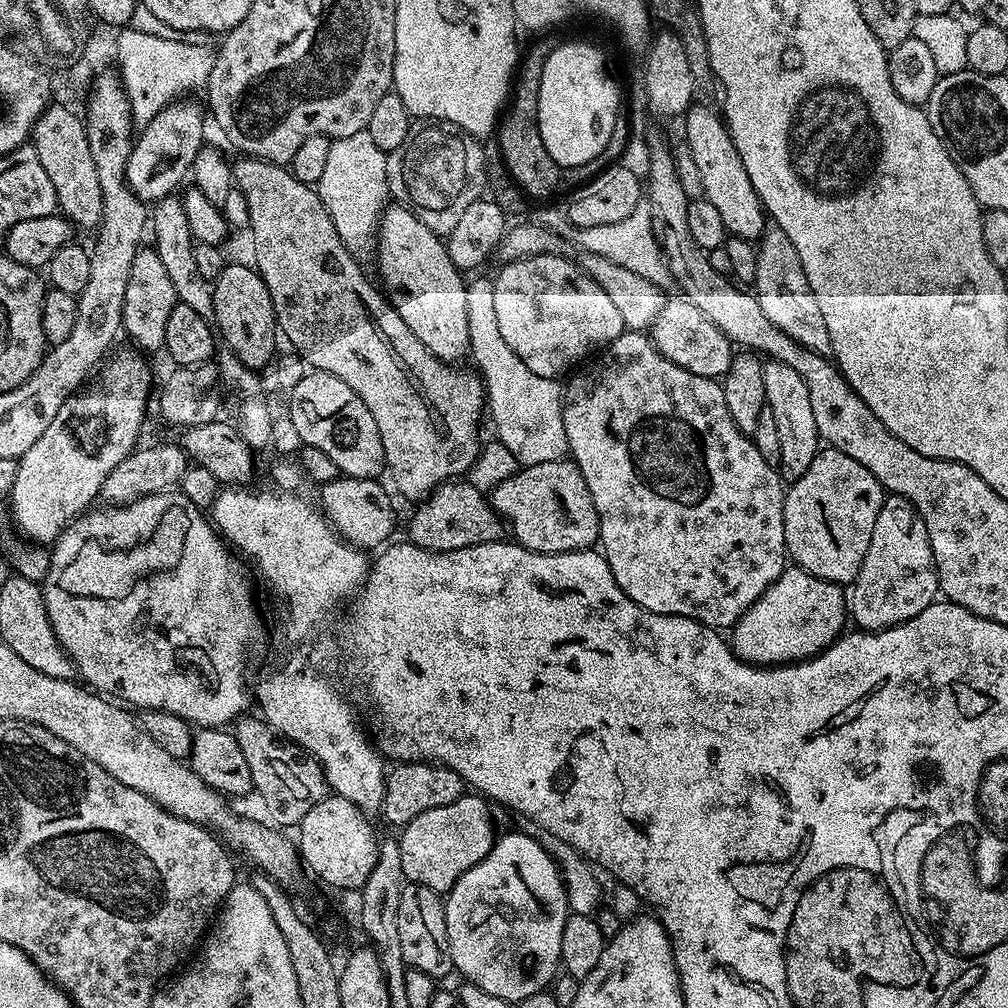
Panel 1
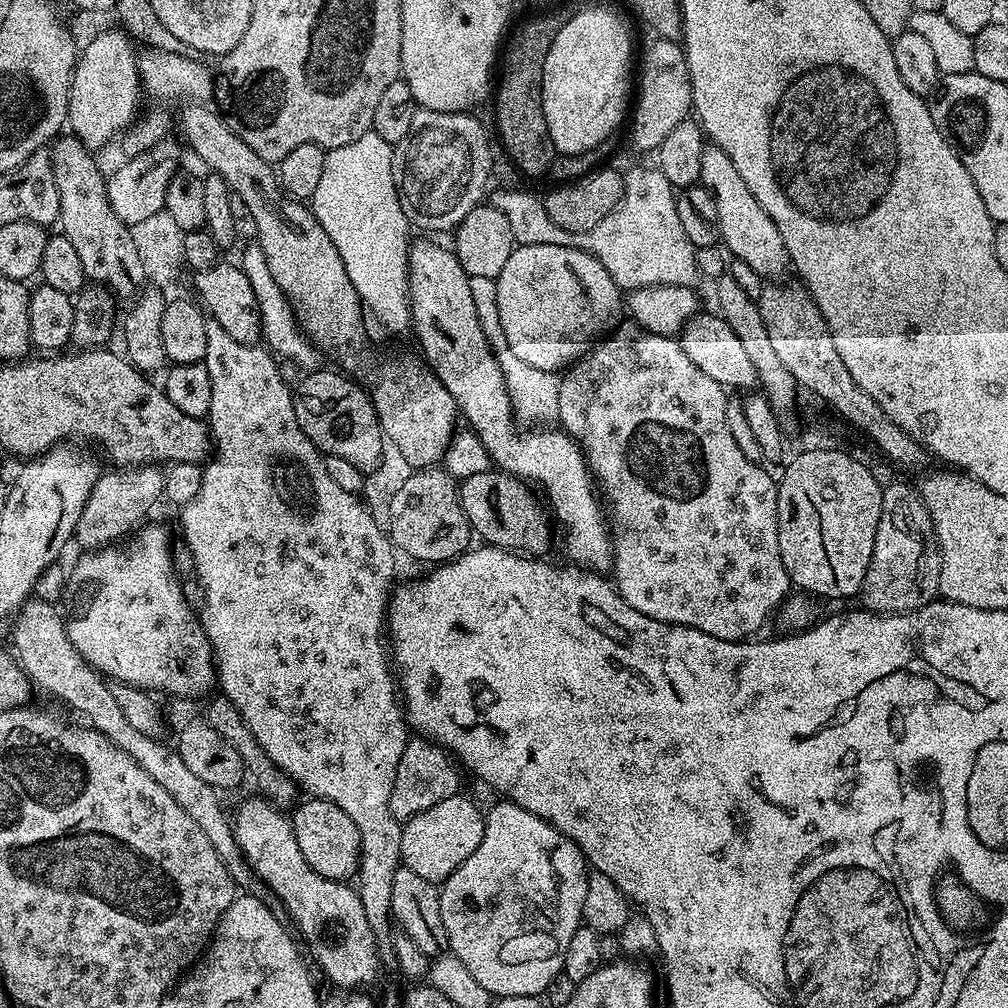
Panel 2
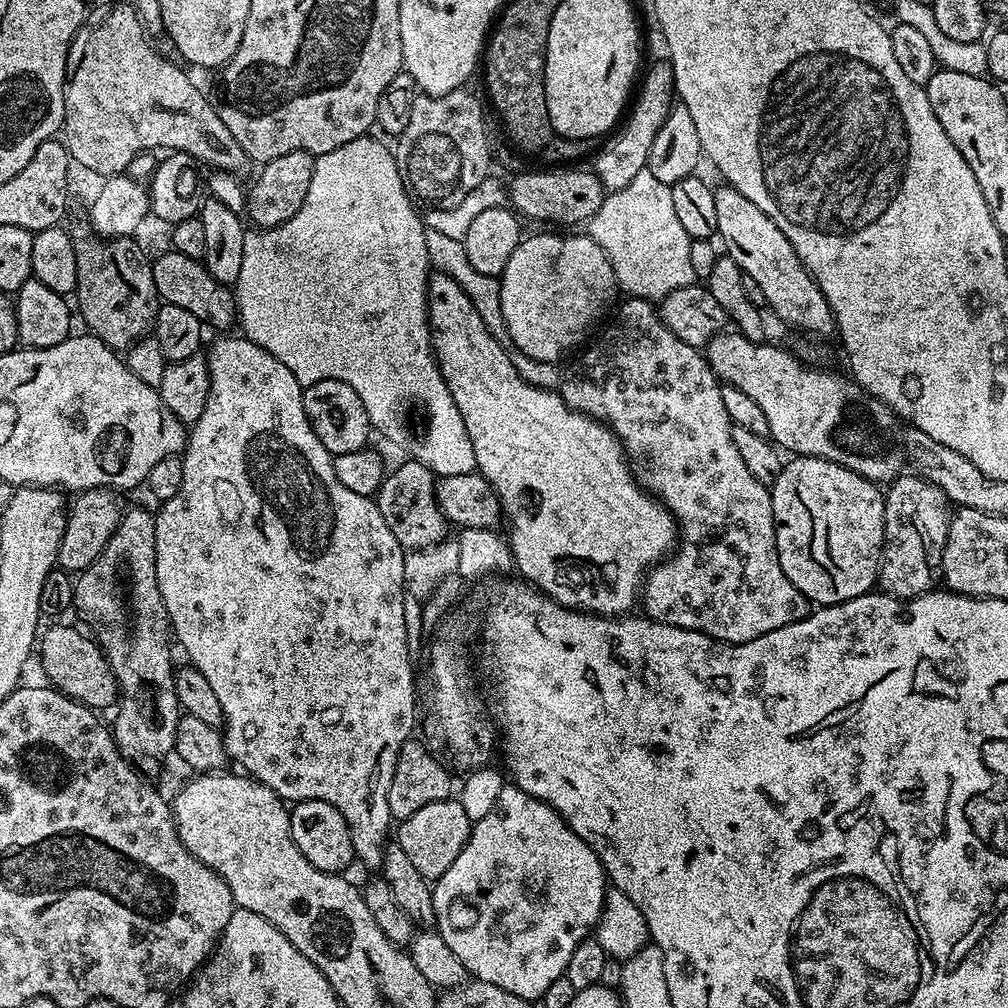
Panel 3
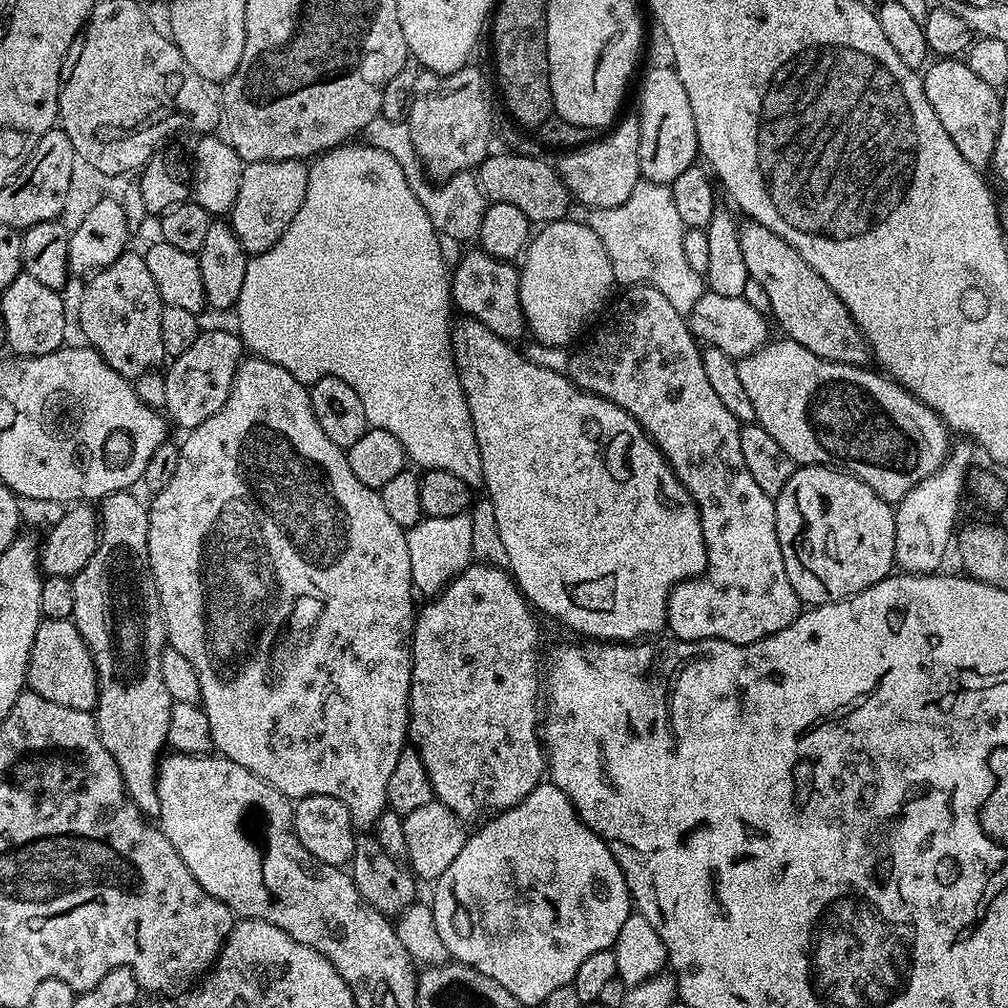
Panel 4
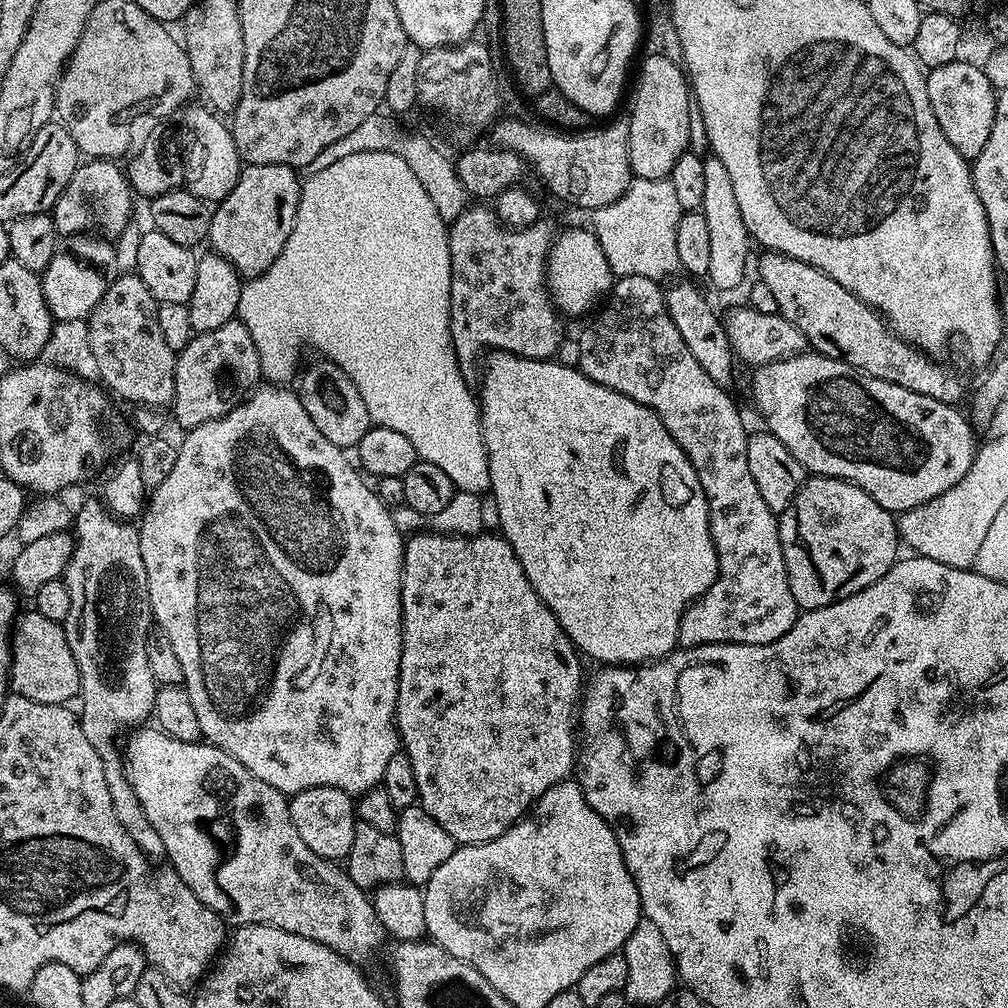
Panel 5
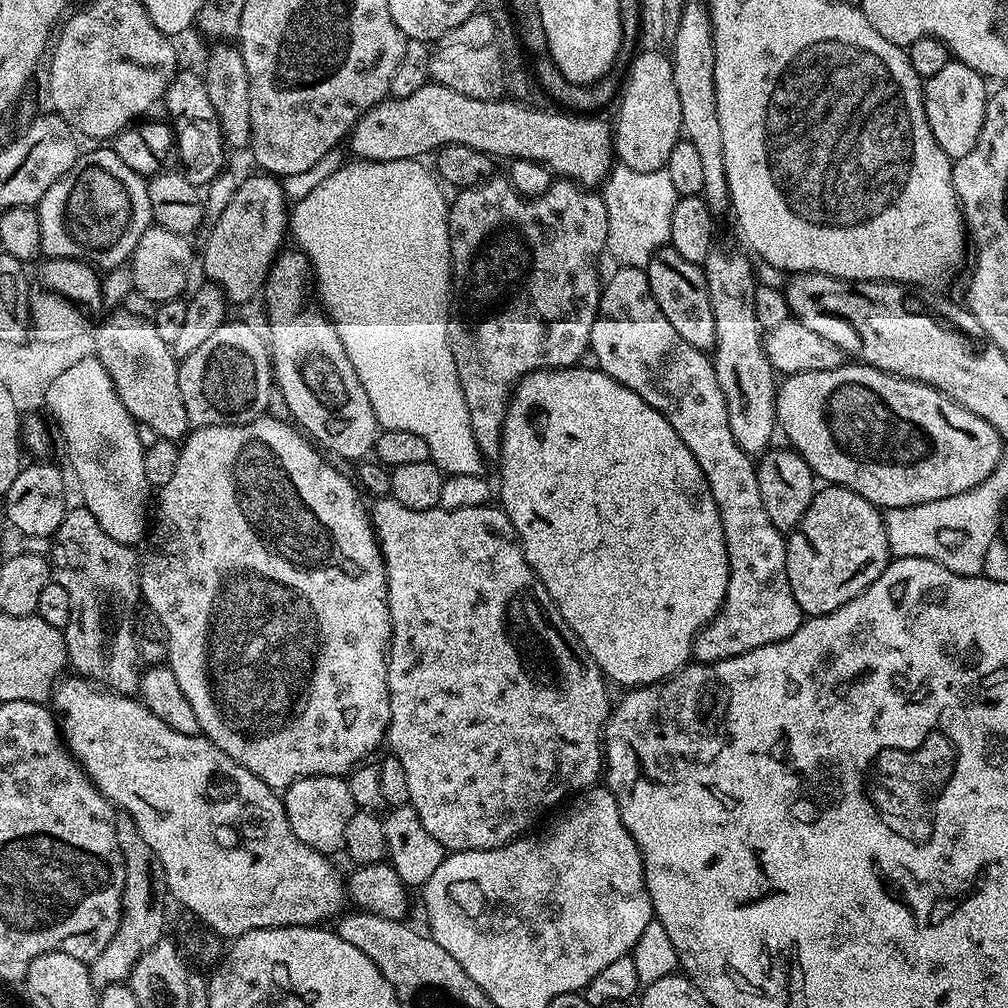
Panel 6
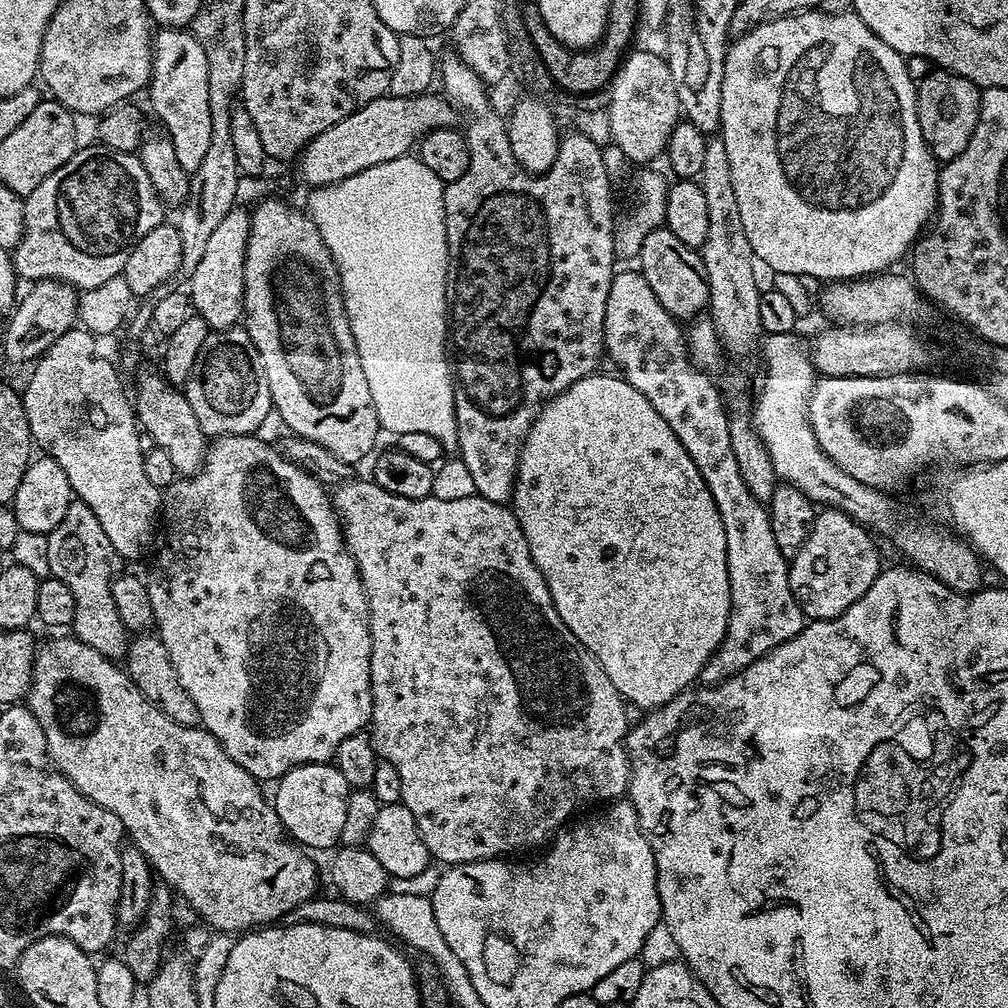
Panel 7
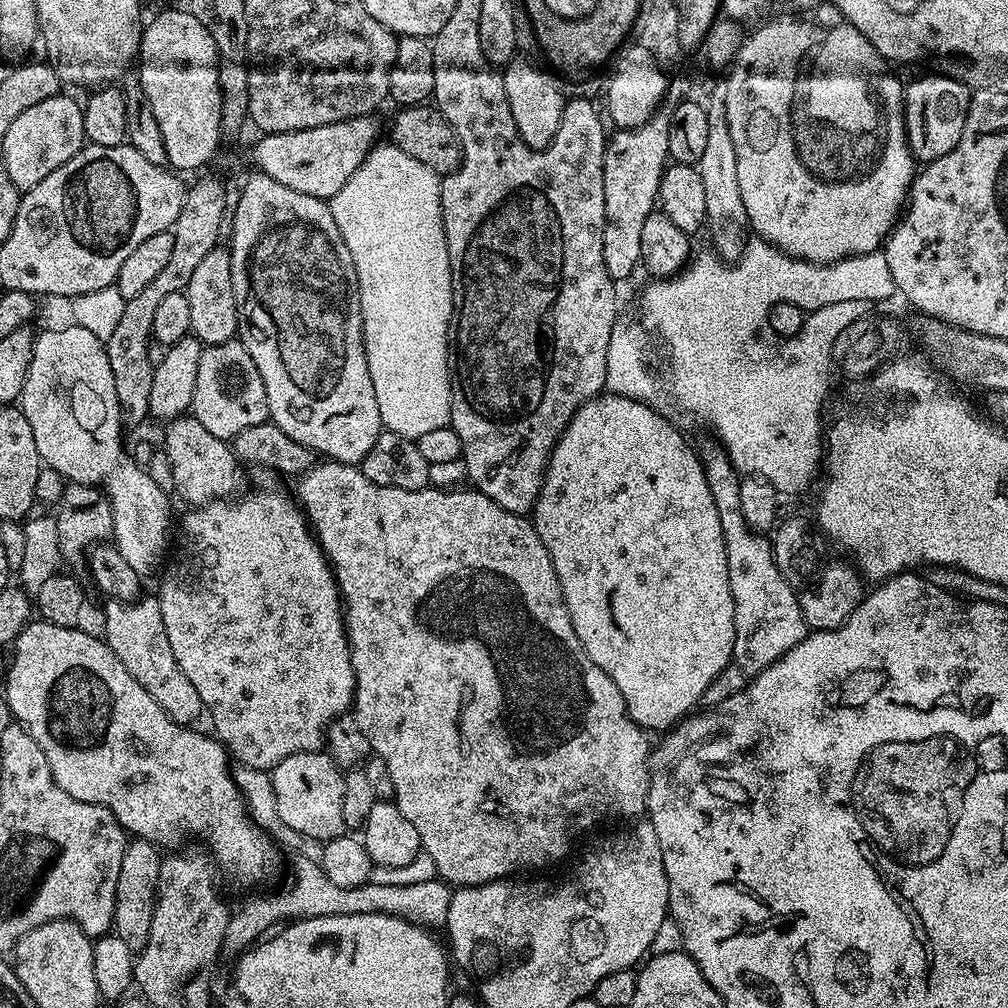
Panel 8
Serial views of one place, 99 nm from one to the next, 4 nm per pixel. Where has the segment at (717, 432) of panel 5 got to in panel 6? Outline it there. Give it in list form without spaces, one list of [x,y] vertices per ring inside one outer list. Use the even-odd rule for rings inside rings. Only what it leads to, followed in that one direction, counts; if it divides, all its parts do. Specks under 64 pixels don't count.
[[[620,266],[615,270],[617,272],[609,280],[607,277],[602,284],[600,312],[590,330],[590,356],[596,359],[593,360],[595,367],[601,372],[614,378],[622,386],[634,390],[638,398],[642,398],[650,406],[654,406],[654,410],[662,413],[666,422],[674,426],[678,438],[686,442],[720,511],[728,551],[728,585],[724,604],[719,614],[696,636],[692,643],[692,660],[697,664],[713,664],[719,660],[734,658],[738,654],[746,654],[758,646],[790,638],[790,634],[794,634],[794,630],[798,630],[802,622],[802,613],[798,602],[794,602],[790,578],[786,574],[786,536],[772,525],[766,515],[766,506],[762,506],[762,494],[758,490],[753,459],[741,450],[738,442],[734,442],[734,434],[730,434],[726,398],[722,398],[722,386],[718,386],[712,361],[705,353],[690,346],[690,342],[684,341],[678,335],[678,330],[670,326],[666,314],[662,314],[658,302],[654,302],[654,294],[650,290],[645,269]]]

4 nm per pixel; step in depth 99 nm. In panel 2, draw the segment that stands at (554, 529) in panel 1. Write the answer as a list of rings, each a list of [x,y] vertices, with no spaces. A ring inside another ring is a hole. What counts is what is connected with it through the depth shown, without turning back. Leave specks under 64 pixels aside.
[[[489,470],[482,474],[463,477],[458,487],[462,510],[470,522],[473,533],[479,539],[481,536],[485,545],[511,550],[517,554],[527,554],[532,558],[545,555],[544,551],[552,544],[554,524],[551,519],[544,520],[545,505],[541,497],[525,481],[506,472]]]

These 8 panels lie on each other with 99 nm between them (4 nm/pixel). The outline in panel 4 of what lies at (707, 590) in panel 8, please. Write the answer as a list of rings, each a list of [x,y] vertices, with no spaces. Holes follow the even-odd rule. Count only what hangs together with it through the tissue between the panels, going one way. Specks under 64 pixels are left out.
[[[460,318],[457,324],[455,321],[452,328],[452,357],[456,360],[466,406],[470,410],[474,438],[482,458],[483,487],[488,488],[486,498],[494,506],[495,521],[498,522],[498,533],[505,551],[503,559],[521,594],[537,613],[545,612],[553,616],[558,623],[581,632],[584,635],[581,637],[592,642],[640,642],[655,637],[660,631],[663,633],[668,622],[668,595],[672,593],[672,588],[683,580],[695,580],[702,575],[708,565],[708,555],[700,511],[696,509],[684,483],[672,472],[667,458],[660,453],[659,446],[645,434],[644,428],[634,417],[626,414],[626,410],[614,406],[614,402],[606,398],[595,396],[593,392],[580,391],[565,373],[546,370],[546,366],[534,366],[534,362],[527,360],[519,347],[494,334],[494,330],[482,326],[482,322],[467,318]]]

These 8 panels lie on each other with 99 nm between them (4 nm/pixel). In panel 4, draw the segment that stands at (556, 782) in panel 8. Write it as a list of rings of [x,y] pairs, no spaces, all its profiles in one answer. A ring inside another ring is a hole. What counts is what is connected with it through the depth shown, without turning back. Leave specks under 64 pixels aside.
[[[470,563],[462,573],[448,581],[448,584],[439,591],[435,598],[429,599],[427,602],[429,604],[421,612],[419,609],[415,613],[414,623],[412,625],[412,681],[410,682],[410,690],[408,691],[408,740],[410,741],[411,747],[415,748],[416,753],[422,758],[422,766],[426,766],[426,774],[432,783],[433,797],[439,800],[440,803],[446,805],[460,820],[465,822],[476,820],[475,822],[480,822],[489,814],[502,813],[507,808],[513,808],[515,804],[522,802],[522,798],[526,798],[526,794],[533,792],[546,776],[546,752],[542,747],[542,652],[540,656],[540,624],[536,621],[538,619],[537,613],[534,611],[532,605],[529,604],[528,599],[521,594],[520,588],[516,585],[516,581],[513,580],[511,572],[505,570],[503,567],[497,566],[495,563]]]

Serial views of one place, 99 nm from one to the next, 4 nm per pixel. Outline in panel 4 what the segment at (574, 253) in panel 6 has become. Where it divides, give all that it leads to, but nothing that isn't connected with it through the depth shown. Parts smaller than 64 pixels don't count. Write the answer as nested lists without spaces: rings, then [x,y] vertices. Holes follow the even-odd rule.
[[[476,246],[473,252],[465,251],[461,255],[460,260],[450,272],[450,291],[452,293],[452,303],[457,309],[460,308],[465,317],[470,320],[482,322],[482,326],[486,326],[490,330],[494,330],[494,334],[498,334],[503,340],[516,342],[520,335],[525,335],[526,325],[524,323],[524,315],[520,309],[520,273],[515,263],[507,260],[499,260],[490,254],[486,254],[484,249]]]

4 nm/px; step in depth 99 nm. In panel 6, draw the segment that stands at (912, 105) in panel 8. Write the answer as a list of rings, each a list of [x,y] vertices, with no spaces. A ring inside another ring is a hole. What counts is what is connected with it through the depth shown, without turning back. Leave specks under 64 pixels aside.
[[[960,58],[949,59],[948,64],[938,70],[938,74],[923,81],[926,122],[930,122],[934,142],[942,146],[944,153],[953,162],[970,154],[970,150],[974,150],[974,142],[978,142],[978,134],[982,134],[990,95],[990,88],[984,84],[987,84],[985,77],[966,66]]]

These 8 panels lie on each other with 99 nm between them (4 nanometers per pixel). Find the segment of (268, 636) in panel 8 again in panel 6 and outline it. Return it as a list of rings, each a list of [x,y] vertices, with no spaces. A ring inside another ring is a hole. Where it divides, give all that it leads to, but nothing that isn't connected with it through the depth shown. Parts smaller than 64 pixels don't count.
[[[265,414],[251,420],[245,424],[215,424],[205,428],[192,428],[188,435],[184,437],[180,444],[180,457],[178,458],[178,470],[174,470],[174,475],[166,486],[159,489],[160,509],[155,509],[156,529],[150,532],[150,539],[147,541],[148,549],[142,552],[140,560],[140,595],[143,603],[162,618],[162,626],[166,626],[168,635],[168,667],[174,670],[174,678],[178,678],[178,686],[182,686],[182,694],[186,694],[186,699],[190,706],[194,706],[194,714],[198,717],[200,732],[208,739],[211,744],[218,746],[234,762],[238,762],[250,774],[254,774],[266,786],[273,790],[283,790],[290,788],[294,781],[305,778],[344,778],[356,767],[357,764],[365,763],[368,756],[376,747],[383,745],[386,740],[388,723],[390,722],[390,698],[388,697],[388,643],[392,640],[392,623],[390,622],[390,608],[388,606],[388,572],[384,568],[384,557],[380,555],[380,546],[376,543],[376,533],[372,530],[372,517],[369,509],[364,508],[360,501],[362,492],[355,483],[352,484],[331,464],[333,461],[295,423],[287,419],[279,420],[276,414]]]

